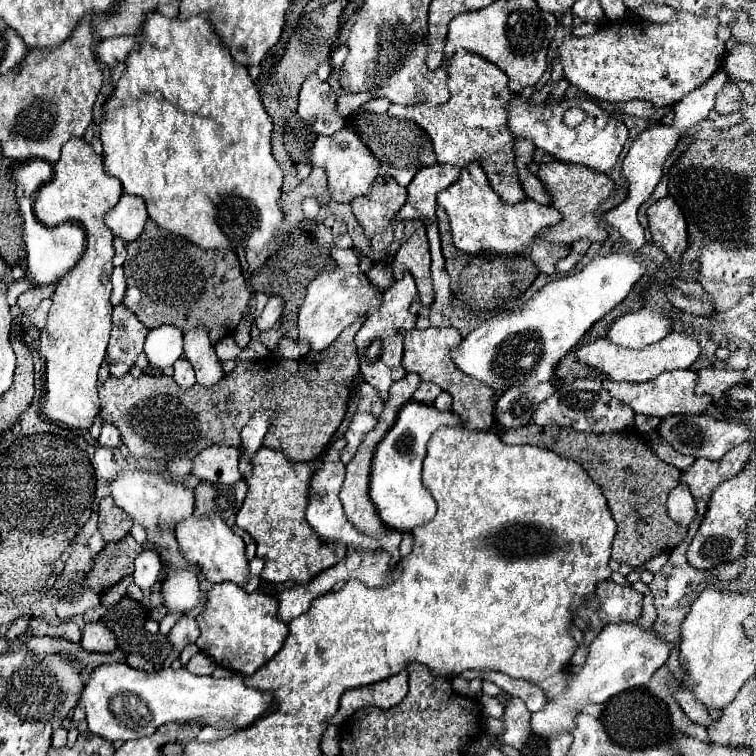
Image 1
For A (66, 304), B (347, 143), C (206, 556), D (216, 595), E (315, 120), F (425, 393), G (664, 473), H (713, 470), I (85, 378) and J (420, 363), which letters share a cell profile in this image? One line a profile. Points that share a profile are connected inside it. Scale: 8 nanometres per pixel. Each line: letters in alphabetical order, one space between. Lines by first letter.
A I
B
C
D
E
F
G
H
J

